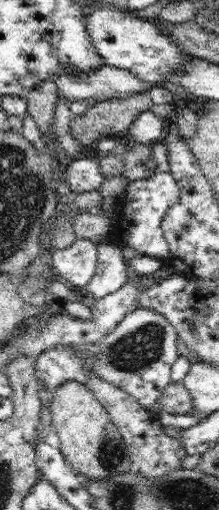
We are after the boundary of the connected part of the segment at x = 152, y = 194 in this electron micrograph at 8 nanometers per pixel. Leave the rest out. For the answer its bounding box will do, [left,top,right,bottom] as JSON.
[112,142,180,261]

